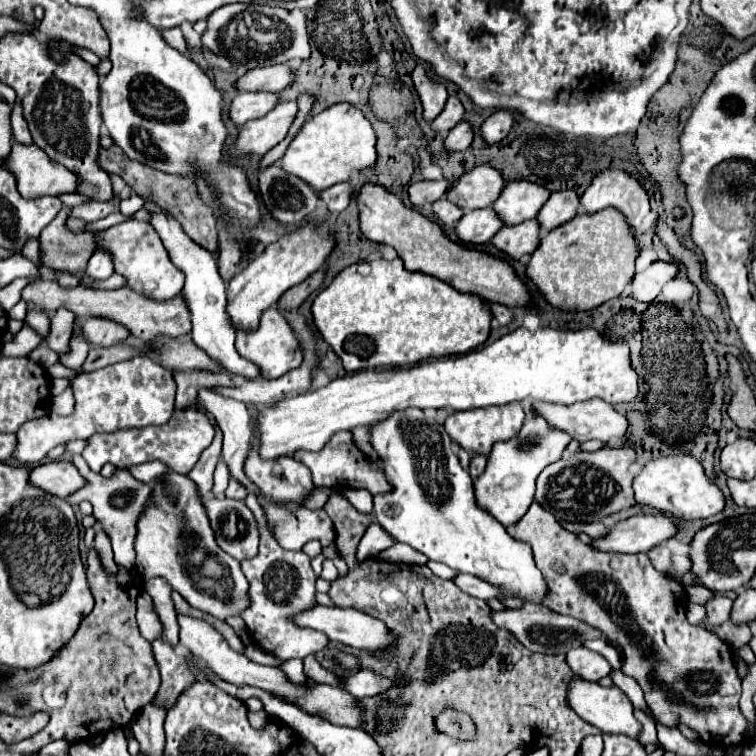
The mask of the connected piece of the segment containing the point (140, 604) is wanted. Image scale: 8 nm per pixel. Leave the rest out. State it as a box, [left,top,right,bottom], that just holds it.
[137,592,161,640]

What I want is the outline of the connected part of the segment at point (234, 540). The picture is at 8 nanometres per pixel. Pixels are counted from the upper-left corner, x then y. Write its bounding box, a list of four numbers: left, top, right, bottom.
[203,498,259,560]

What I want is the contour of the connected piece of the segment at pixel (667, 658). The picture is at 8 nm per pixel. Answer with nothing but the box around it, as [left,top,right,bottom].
[507,502,747,748]

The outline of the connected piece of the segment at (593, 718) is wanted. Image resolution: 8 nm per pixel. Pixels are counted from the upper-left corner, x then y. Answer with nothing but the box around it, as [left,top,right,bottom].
[567,676,641,738]

